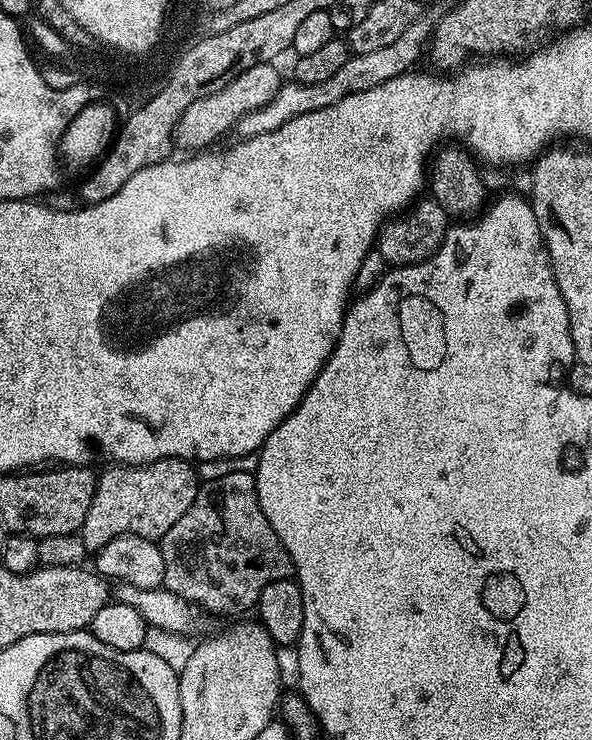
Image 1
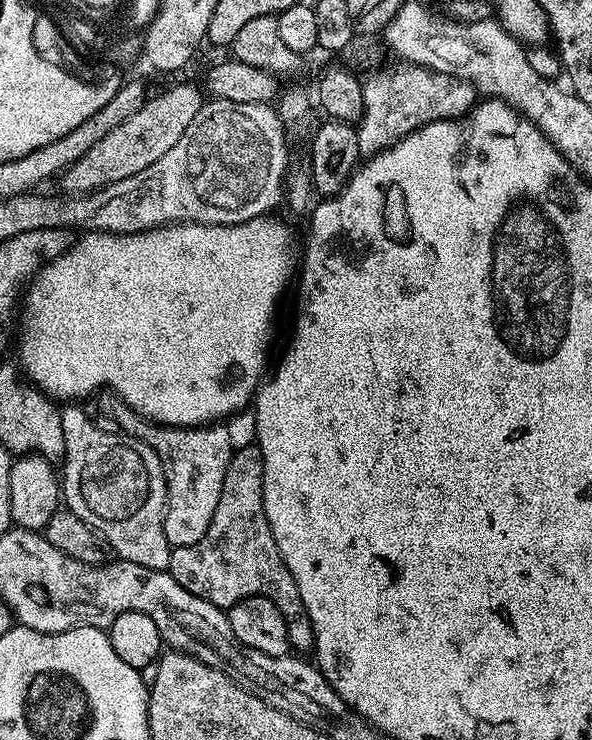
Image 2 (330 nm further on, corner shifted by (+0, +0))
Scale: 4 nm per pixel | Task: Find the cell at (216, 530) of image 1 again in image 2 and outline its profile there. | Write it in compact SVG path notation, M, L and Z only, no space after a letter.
M258 446L251 447L237 447L232 453L230 466L226 466L226 478L222 482L222 498L218 498L218 510L214 510L214 518L210 518L210 530L206 530L206 534L202 534L202 538L190 546L173 548L170 554L170 566L166 570L179 584L186 586L190 594L198 594L198 598L208 600L214 606L225 610L247 596L270 598L288 619L289 645L293 649L311 649L314 645L314 626L306 614L302 594L298 594L298 586L290 570L286 562L282 562L282 554L278 554L274 534L270 534L270 522L266 522L266 510L262 502L264 481L262 450Z

